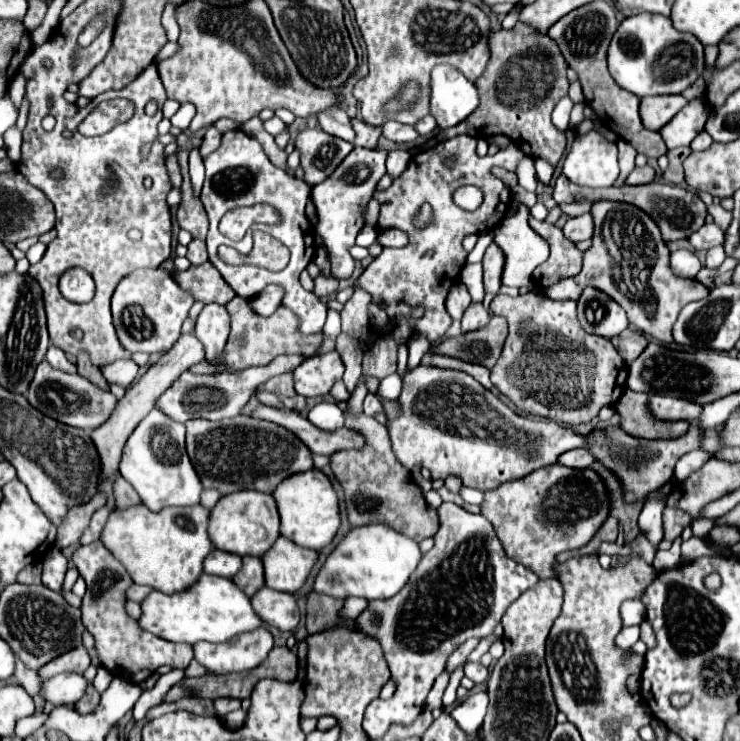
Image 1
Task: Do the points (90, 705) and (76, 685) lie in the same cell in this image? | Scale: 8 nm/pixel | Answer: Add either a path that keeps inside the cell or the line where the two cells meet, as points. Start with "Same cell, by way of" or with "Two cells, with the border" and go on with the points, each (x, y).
Two cells, with the border (73, 706), (85, 695), (88, 682)

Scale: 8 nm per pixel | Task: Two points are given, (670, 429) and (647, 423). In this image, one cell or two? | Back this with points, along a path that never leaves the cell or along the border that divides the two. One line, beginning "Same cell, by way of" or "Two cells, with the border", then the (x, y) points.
Same cell, by way of (658, 428)

